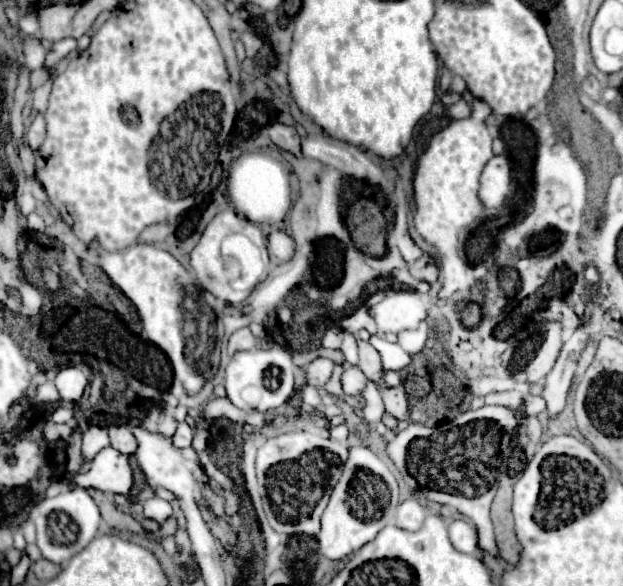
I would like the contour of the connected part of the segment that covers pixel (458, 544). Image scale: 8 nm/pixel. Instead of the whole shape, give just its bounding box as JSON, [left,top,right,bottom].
[448,520,478,554]

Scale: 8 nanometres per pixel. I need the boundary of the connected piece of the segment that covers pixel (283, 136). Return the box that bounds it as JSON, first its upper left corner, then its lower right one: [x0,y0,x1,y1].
[268,124,302,156]

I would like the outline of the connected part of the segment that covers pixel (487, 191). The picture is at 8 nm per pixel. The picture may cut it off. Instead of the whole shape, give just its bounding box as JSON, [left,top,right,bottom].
[480,154,510,208]

